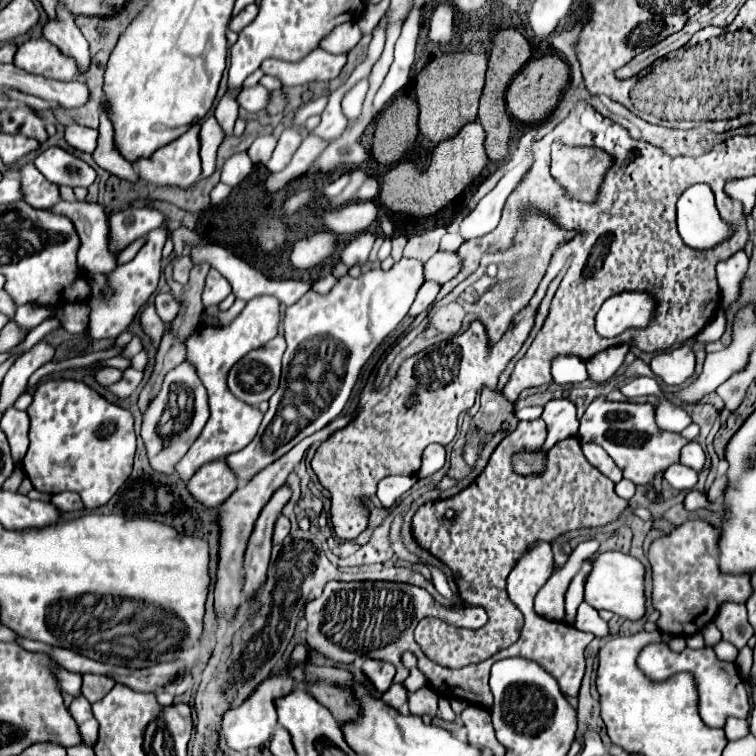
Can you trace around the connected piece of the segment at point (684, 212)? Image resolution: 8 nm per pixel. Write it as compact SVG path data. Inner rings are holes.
M693 184L679 196L677 228L683 242L695 250L715 248L735 234L735 226L721 220L707 184Z

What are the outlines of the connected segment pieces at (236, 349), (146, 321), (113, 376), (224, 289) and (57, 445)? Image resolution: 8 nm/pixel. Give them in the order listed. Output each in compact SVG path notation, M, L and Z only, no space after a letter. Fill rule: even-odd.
M251 300L243 310L241 316L237 316L229 326L221 328L197 328L185 342L187 346L187 360L195 364L197 374L207 388L209 402L211 402L211 416L201 432L201 436L195 440L195 444L189 448L189 452L183 456L183 460L175 466L181 480L189 480L203 464L213 460L223 460L227 454L237 452L245 448L257 434L259 424L263 420L263 414L241 400L237 400L229 388L227 388L227 372L231 366L241 360L249 350L255 350L263 344L267 344L271 338L277 336L279 328L279 302L277 300Z
M149 304L149 306L143 310L143 314L141 314L141 326L143 326L145 334L153 340L153 344L159 346L161 336L163 336L165 330L167 330L167 324L157 316L153 304Z
M99 368L99 370L95 370L95 376L97 376L97 382L111 386L123 378L123 372L117 368Z
M209 270L207 286L205 286L205 292L203 292L203 306L205 308L215 306L215 304L223 302L229 294L231 294L229 282L217 270Z
M49 380L33 392L33 402L27 408L29 416L29 450L23 458L23 470L39 492L59 494L65 490L77 492L85 508L93 510L111 500L121 484L131 476L135 454L133 416L129 410L105 400L99 392L79 380Z

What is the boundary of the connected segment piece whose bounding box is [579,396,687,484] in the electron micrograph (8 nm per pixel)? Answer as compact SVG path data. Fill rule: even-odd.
M597 396L587 406L579 426L579 440L599 444L623 470L623 478L635 484L653 482L655 472L665 472L671 464L679 462L679 452L687 444L683 436L665 432L655 424L651 404L611 402L605 396Z

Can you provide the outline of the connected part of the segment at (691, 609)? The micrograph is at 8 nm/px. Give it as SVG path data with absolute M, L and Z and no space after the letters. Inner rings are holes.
M687 520L649 546L647 558L653 580L651 602L653 608L659 612L659 632L669 632L669 636L691 636L695 632L701 632L709 622L713 622L721 604L745 604L753 594L751 574L725 576L719 570L719 538L719 528L711 526L709 522Z

